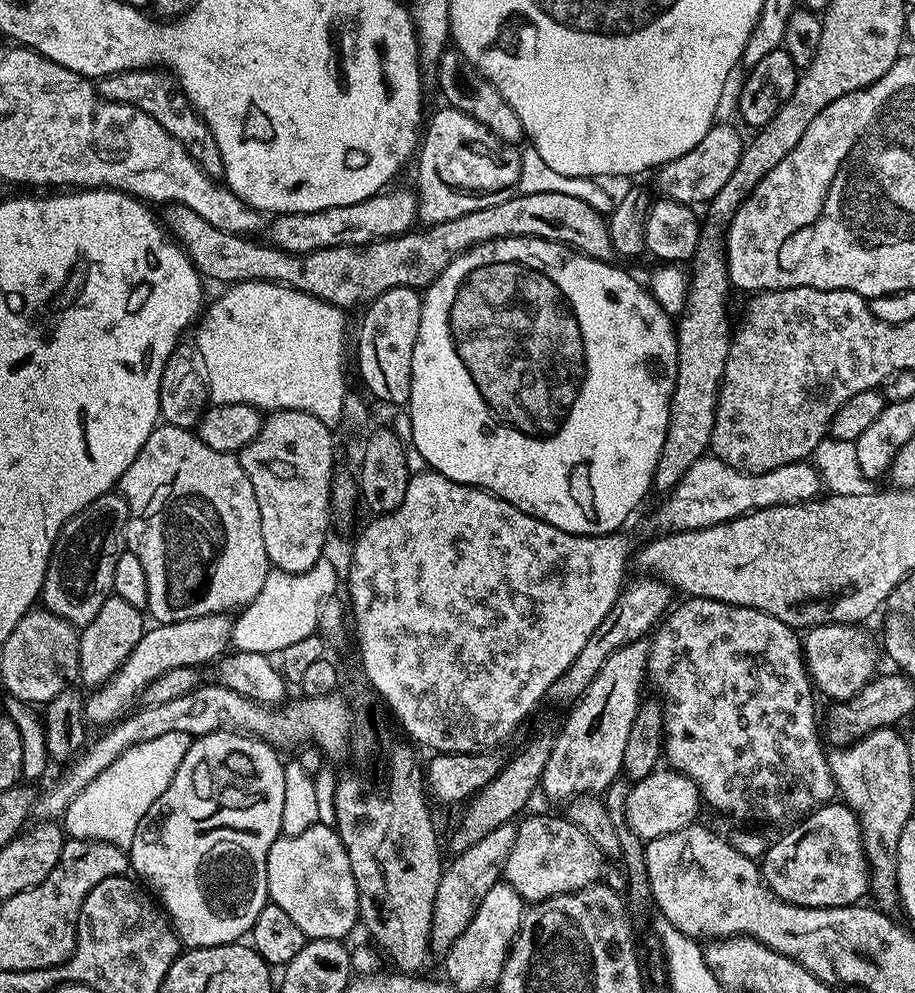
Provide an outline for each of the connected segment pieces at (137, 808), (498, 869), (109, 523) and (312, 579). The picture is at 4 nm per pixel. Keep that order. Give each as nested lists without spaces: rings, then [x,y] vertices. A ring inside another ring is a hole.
[[[181,732],[162,734],[159,738],[150,738],[150,742],[142,742],[130,746],[106,770],[98,774],[70,802],[64,811],[62,827],[73,840],[97,840],[110,842],[114,846],[127,850],[134,842],[134,834],[138,830],[138,822],[162,798],[162,790],[170,786],[178,766],[182,766],[182,758],[186,758],[186,750],[190,737]]]
[[[509,822],[490,830],[486,838],[478,838],[474,846],[464,852],[457,852],[451,858],[452,865],[439,873],[435,881],[438,894],[434,898],[434,914],[432,915],[432,950],[436,954],[445,954],[454,946],[458,934],[470,926],[470,918],[474,916],[480,900],[490,890],[490,886],[501,883],[506,858],[510,858],[510,850],[514,846],[517,825]]]
[[[110,491],[94,498],[77,516],[70,518],[56,540],[44,579],[43,607],[58,614],[76,629],[85,628],[102,602],[113,595],[114,565],[126,550],[124,531],[128,521],[128,504],[123,496]]]
[[[328,556],[296,575],[288,571],[269,569],[258,598],[243,609],[233,621],[231,643],[240,652],[280,654],[288,646],[317,631],[320,606],[335,595],[338,572]]]

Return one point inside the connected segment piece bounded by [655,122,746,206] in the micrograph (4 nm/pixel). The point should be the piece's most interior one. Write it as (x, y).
(693, 179)

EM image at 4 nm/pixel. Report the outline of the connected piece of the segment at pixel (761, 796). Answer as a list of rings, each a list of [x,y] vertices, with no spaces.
[[[697,596],[684,598],[681,601],[680,605],[677,603],[664,616],[648,645],[647,679],[661,692],[659,695],[662,697],[664,705],[662,752],[667,763],[675,771],[682,772],[691,780],[696,781],[705,805],[710,804],[722,812],[732,812],[732,816],[736,820],[789,819],[788,821],[791,821],[793,818],[803,818],[809,812],[819,808],[821,804],[831,801],[837,795],[836,783],[828,765],[828,752],[820,745],[820,738],[816,734],[816,704],[812,701],[814,685],[804,663],[802,640],[797,629],[757,608],[734,606],[726,602],[698,598]]]

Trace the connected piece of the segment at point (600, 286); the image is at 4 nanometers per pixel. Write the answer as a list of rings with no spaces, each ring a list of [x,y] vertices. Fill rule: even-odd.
[[[507,236],[490,242],[475,244],[473,248],[467,248],[461,256],[456,256],[434,278],[434,282],[422,292],[422,318],[418,322],[418,338],[414,342],[414,358],[412,359],[412,385],[410,386],[410,398],[406,410],[410,414],[410,426],[414,426],[414,434],[411,444],[416,447],[418,454],[422,454],[425,465],[431,471],[450,478],[450,482],[458,482],[466,486],[481,488],[492,492],[498,498],[518,506],[526,514],[538,518],[542,522],[550,522],[550,526],[558,526],[558,530],[566,530],[570,534],[579,536],[606,536],[616,534],[620,528],[632,516],[632,511],[644,500],[644,495],[653,491],[652,479],[658,466],[658,454],[662,454],[662,442],[666,442],[666,430],[668,429],[668,411],[670,410],[670,398],[674,394],[674,382],[676,381],[676,367],[678,366],[678,350],[676,349],[676,329],[674,320],[669,313],[662,310],[660,301],[655,300],[643,283],[640,284],[628,272],[615,268],[615,263],[607,260],[596,260],[585,252],[578,252],[575,248],[561,244],[559,240],[543,240],[533,236]]]

